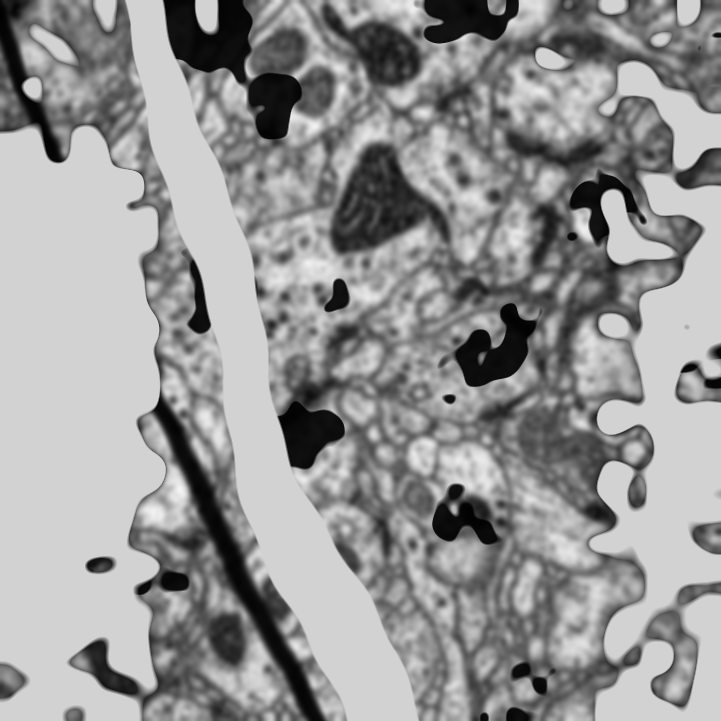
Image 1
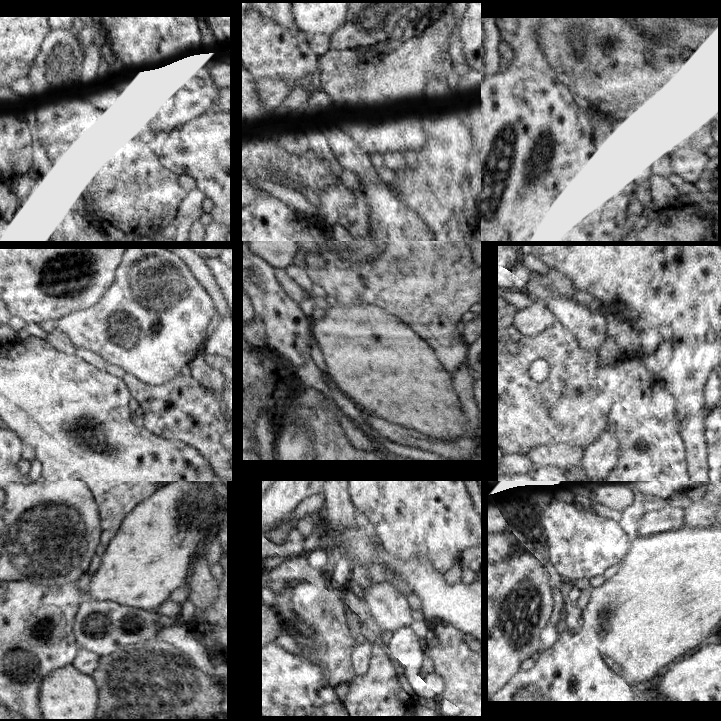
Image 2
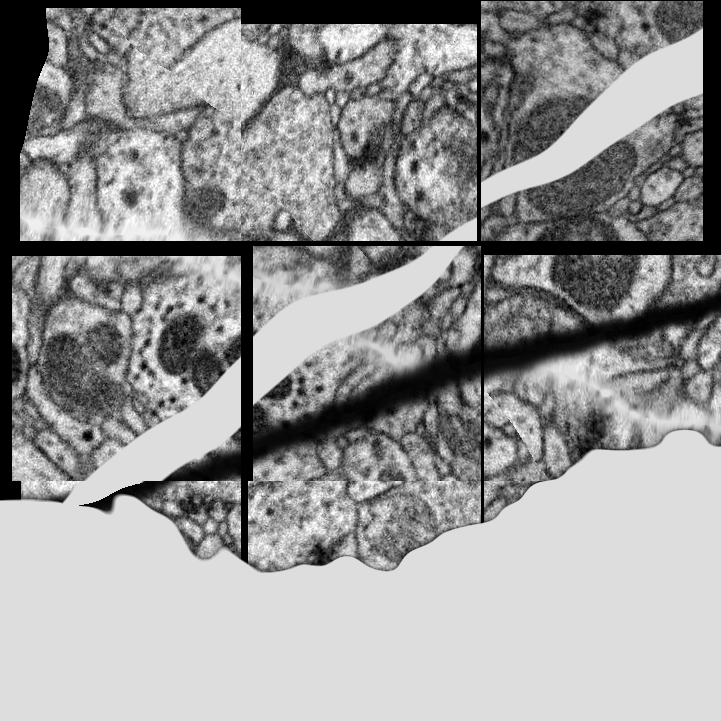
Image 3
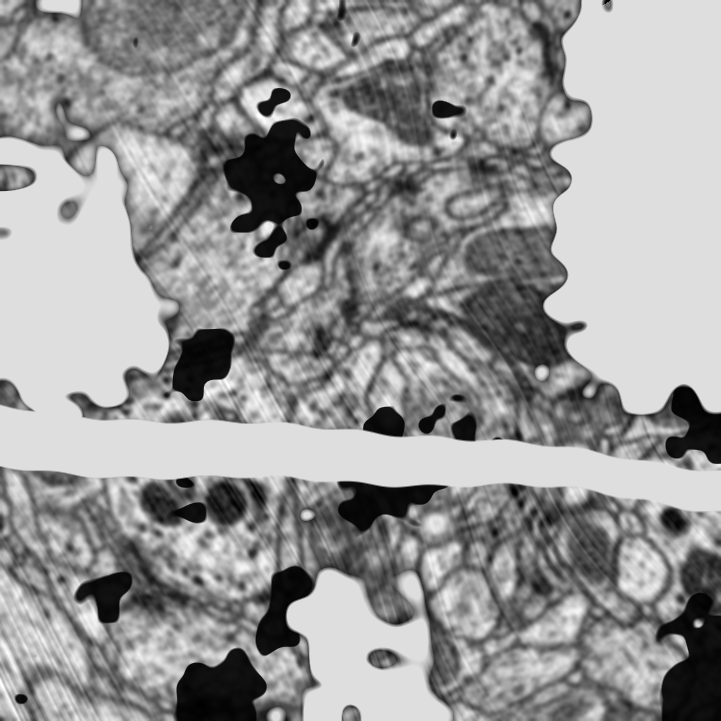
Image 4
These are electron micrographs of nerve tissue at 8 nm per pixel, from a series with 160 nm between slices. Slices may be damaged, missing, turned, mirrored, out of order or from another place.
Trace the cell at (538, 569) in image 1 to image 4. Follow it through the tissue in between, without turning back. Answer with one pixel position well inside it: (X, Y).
(558, 626)

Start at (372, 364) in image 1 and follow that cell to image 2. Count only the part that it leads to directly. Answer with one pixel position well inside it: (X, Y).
(590, 328)

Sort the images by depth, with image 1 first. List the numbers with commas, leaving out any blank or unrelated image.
1, 2, 4, 3

